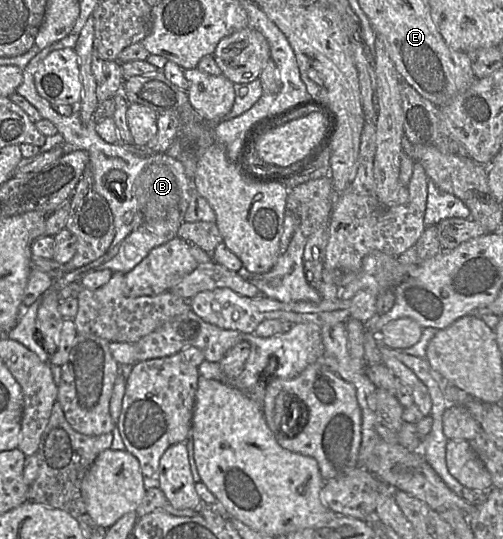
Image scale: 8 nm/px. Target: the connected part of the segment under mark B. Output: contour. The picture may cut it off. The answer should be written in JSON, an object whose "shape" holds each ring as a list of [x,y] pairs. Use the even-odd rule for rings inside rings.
{"shape":[[[70,33],[37,53],[23,69],[22,83],[16,89],[16,93],[27,99],[41,117],[51,121],[58,130],[57,134],[46,137],[41,152],[49,151],[55,146],[63,146],[65,154],[76,150],[86,151],[89,156],[88,166],[93,172],[94,191],[106,200],[113,215],[115,236],[107,252],[97,260],[54,279],[52,289],[57,291],[72,282],[79,282],[85,275],[97,270],[109,269],[124,274],[131,271],[153,248],[177,236],[177,231],[184,222],[192,192],[192,180],[179,160],[165,153],[138,155],[119,142],[107,143],[96,132],[97,123],[82,121],[78,107],[75,107],[70,116],[64,116],[56,112],[52,104],[38,94],[34,83],[38,64],[54,50],[74,49],[77,39],[78,35]]]}

